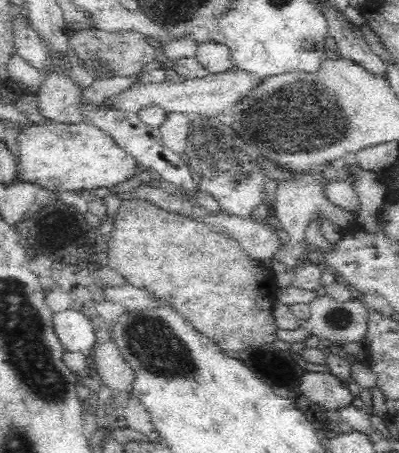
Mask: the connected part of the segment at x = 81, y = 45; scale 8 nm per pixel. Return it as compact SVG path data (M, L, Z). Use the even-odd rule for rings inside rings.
M91 27L68 33L68 46L75 51L78 59L84 60L96 56L96 58L108 60L114 76L134 76L154 65L160 55L157 49L146 43L146 38L136 30L114 32L114 30L106 31Z

